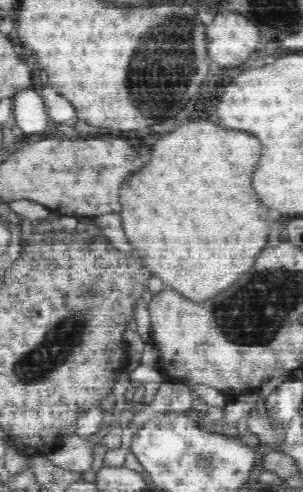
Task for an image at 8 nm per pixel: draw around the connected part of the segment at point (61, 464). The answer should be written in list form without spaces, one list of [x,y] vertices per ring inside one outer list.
[[[77,434],[64,438],[60,450],[52,451],[46,455],[47,459],[58,468],[84,472],[91,469],[92,447],[96,444],[97,437],[82,438]]]

